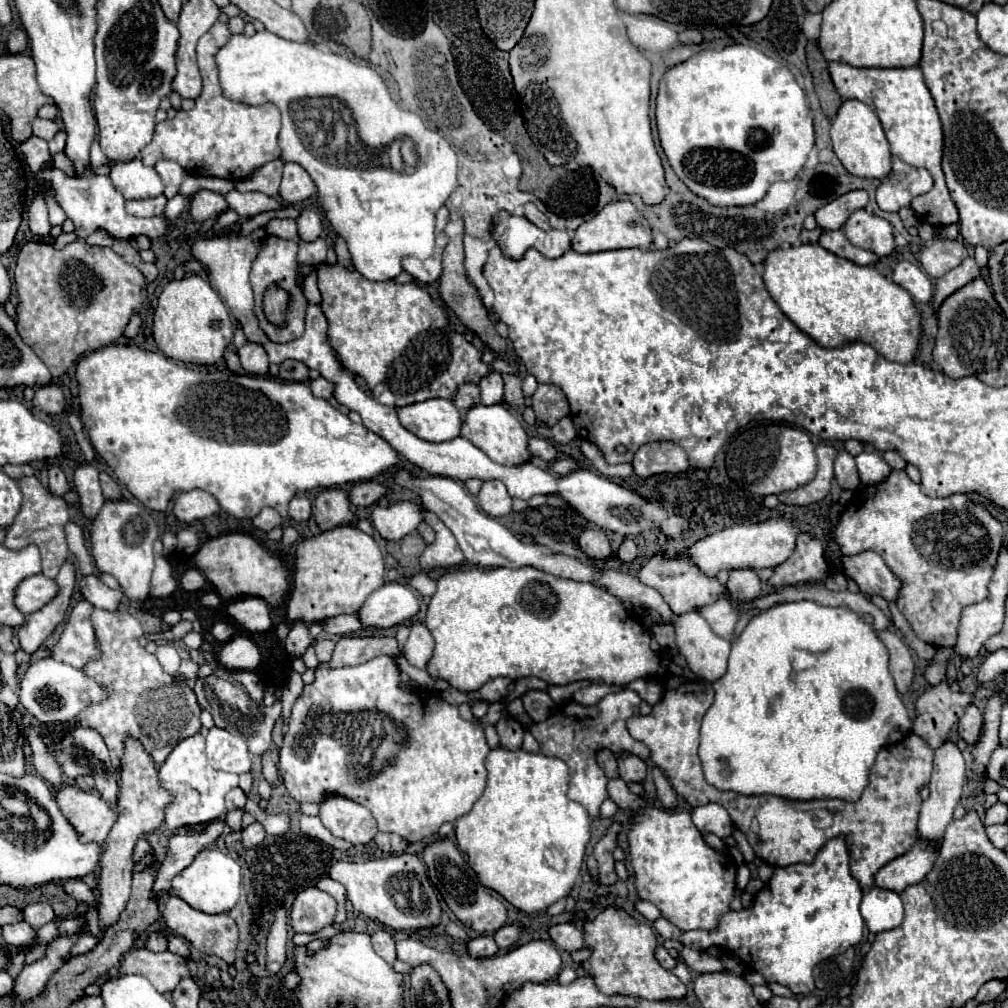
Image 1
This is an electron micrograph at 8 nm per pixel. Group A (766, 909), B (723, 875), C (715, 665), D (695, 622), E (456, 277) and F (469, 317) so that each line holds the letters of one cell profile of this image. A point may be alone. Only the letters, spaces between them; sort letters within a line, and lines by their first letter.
A
B
C D
E F

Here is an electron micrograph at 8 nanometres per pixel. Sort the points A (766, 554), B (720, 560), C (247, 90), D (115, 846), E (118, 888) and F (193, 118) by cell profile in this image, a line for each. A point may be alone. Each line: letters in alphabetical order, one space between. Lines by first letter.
A B
C
D E
F

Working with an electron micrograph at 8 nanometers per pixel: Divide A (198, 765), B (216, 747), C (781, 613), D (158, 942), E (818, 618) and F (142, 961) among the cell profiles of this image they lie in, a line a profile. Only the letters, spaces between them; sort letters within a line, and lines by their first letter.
A
B
C E
D
F

